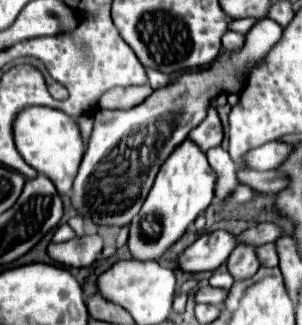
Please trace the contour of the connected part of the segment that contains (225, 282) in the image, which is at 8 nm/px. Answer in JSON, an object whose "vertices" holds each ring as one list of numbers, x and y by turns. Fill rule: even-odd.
{"vertices":[[214,272,210,278,210,286,218,286,218,288,230,288,232,286,232,276,228,272]]}

